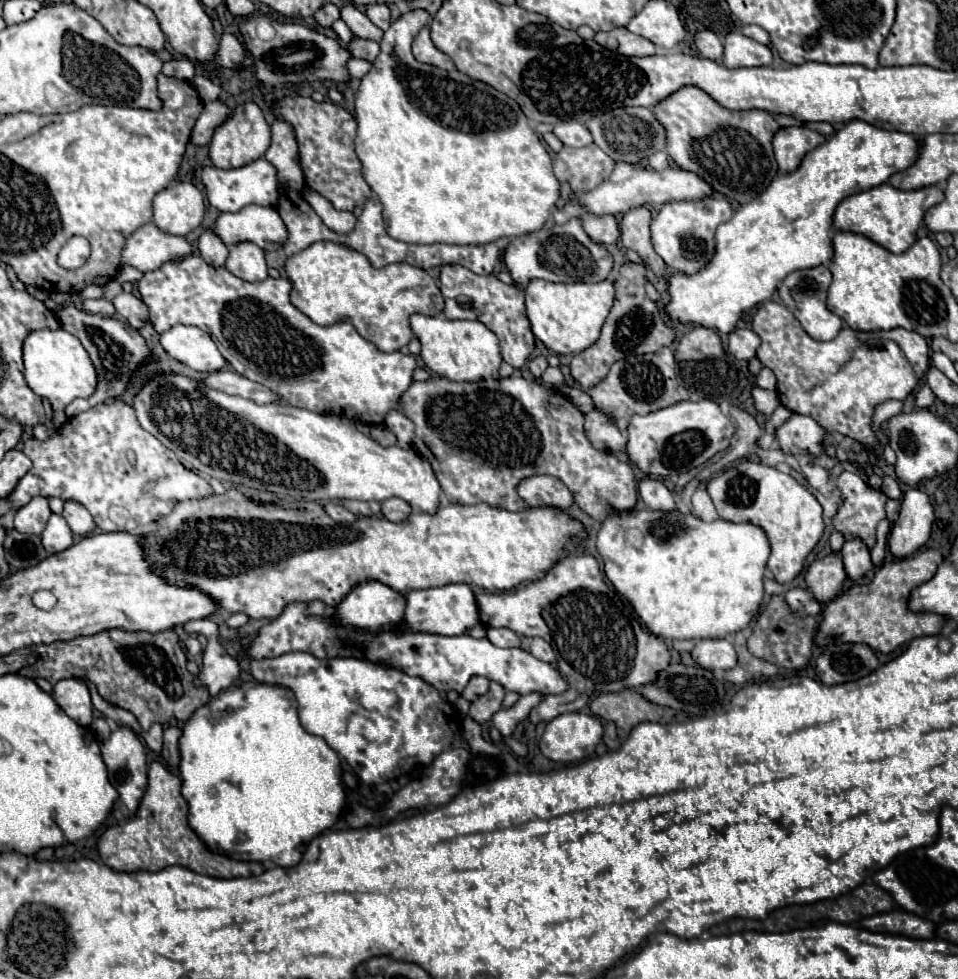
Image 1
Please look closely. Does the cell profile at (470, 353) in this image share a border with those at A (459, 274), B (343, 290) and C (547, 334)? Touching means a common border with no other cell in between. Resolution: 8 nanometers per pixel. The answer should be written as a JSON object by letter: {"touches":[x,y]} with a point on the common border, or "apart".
{"A":{"touches":[482,324]},"B":{"touches":[420,314]},"C":"apart"}

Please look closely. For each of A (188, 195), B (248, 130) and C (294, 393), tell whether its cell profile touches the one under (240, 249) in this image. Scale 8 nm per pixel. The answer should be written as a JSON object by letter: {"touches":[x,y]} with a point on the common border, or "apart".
{"A":"apart","B":"apart","C":{"touches":[243,278]}}

